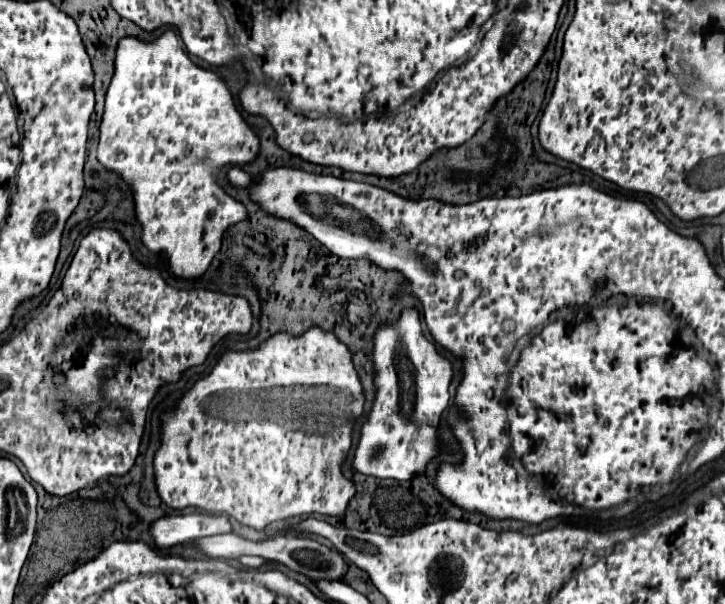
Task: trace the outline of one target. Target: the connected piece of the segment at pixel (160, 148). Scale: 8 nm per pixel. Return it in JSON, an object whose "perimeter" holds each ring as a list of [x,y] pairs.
{"perimeter":[[[166,31],[154,43],[132,37],[120,39],[114,77],[106,91],[98,161],[130,181],[136,199],[136,219],[142,223],[142,243],[154,253],[166,251],[174,275],[184,279],[202,275],[220,251],[226,227],[246,217],[246,209],[214,181],[214,171],[222,165],[246,165],[256,157],[256,151],[258,137],[244,123],[226,83],[214,71],[188,61],[174,31]]]}

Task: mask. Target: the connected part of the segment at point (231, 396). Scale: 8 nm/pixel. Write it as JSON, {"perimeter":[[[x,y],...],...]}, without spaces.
{"perimeter":[[[314,327],[314,329],[308,329],[300,337],[290,337],[286,333],[278,333],[278,335],[270,337],[266,343],[262,343],[256,351],[246,351],[246,353],[228,351],[222,355],[222,359],[216,363],[216,367],[204,379],[196,381],[196,385],[180,399],[180,403],[174,411],[162,415],[162,445],[154,457],[158,495],[172,509],[184,509],[184,507],[192,505],[192,507],[200,507],[208,513],[226,513],[226,515],[236,517],[242,525],[250,525],[254,529],[264,529],[272,521],[282,521],[288,517],[310,515],[310,513],[342,515],[356,489],[354,489],[354,483],[342,475],[340,463],[350,449],[352,425],[354,425],[354,419],[362,413],[362,407],[364,407],[364,391],[362,391],[360,379],[356,375],[356,369],[352,367],[348,347],[344,347],[344,343],[340,343],[328,331],[320,331],[318,327]]]}

